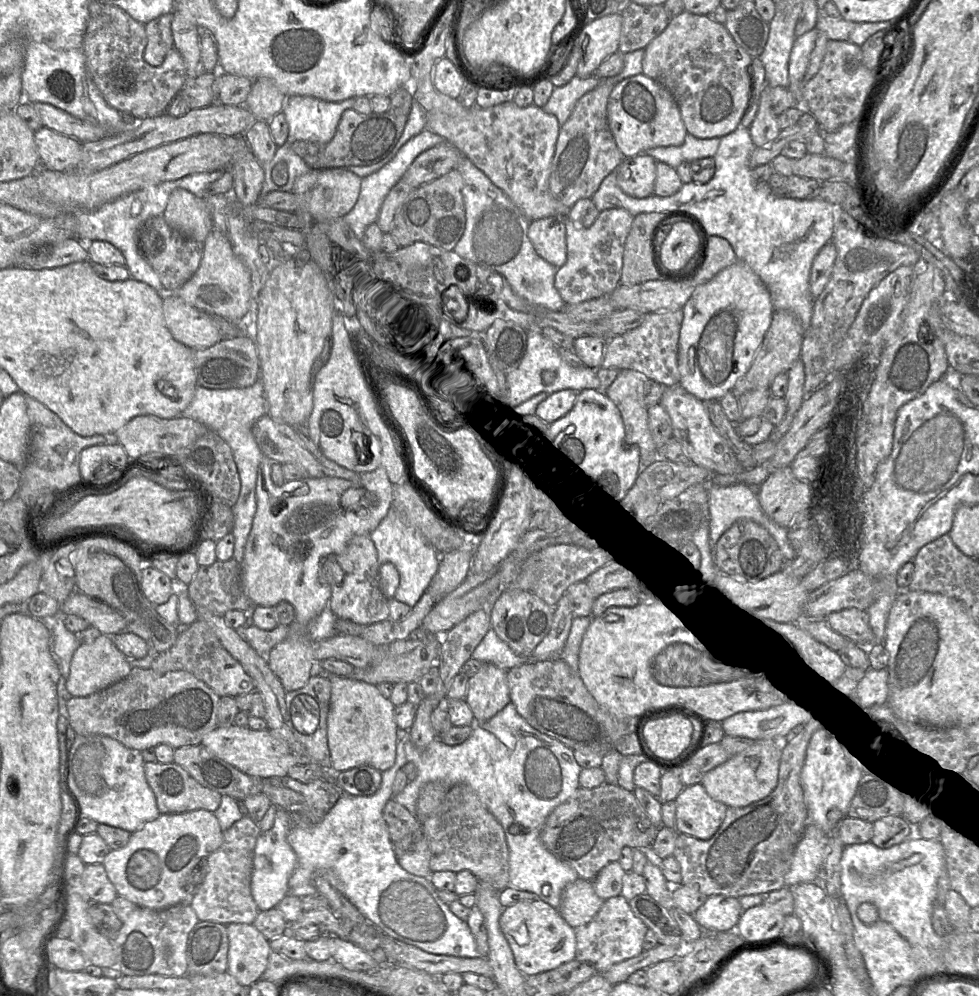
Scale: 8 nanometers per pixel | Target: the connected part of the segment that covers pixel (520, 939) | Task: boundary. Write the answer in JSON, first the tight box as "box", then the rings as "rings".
{"box":[499,898,575,976],"rings":[[[540,898],[521,900],[503,908],[499,925],[511,948],[515,965],[524,976],[553,970],[575,959],[574,928],[563,919],[558,909]]]}

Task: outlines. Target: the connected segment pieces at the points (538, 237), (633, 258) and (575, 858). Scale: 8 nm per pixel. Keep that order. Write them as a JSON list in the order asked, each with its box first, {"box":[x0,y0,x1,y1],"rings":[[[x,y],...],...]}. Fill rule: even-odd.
[{"box":[528,217,567,268],"rings":[[[561,217],[533,220],[529,224],[528,238],[536,253],[557,268],[567,259],[566,229]]]},{"box":[619,213,664,286],"rings":[[[641,213],[634,217],[625,241],[619,285],[634,286],[658,280],[654,268],[652,237],[664,213]]]},{"box":[540,783,660,881],"rings":[[[604,783],[591,789],[578,787],[569,799],[554,808],[541,829],[540,840],[553,856],[573,868],[579,878],[592,881],[602,868],[619,860],[621,850],[625,846],[646,849],[650,855],[651,845],[659,829],[660,827],[651,822],[633,791],[626,790],[618,784]]]}]

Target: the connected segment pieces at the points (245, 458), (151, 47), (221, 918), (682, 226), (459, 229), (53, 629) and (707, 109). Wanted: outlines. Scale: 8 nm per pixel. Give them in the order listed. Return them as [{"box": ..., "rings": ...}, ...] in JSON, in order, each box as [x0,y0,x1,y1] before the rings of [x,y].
[{"box":[178,378,268,564],"rings":[[[260,378],[246,388],[208,389],[197,385],[195,395],[189,406],[178,417],[189,417],[215,432],[231,448],[236,463],[241,487],[237,502],[232,507],[234,526],[233,558],[240,564],[243,560],[244,549],[257,510],[256,483],[258,467],[263,453],[253,436],[252,428],[262,416],[268,414],[268,402],[265,397],[264,385]]]},{"box":[145,13,174,65],"rings":[[[173,13],[163,14],[145,24],[147,45],[145,60],[153,65],[161,65],[170,50],[174,48],[171,24]]]},{"box":[190,816,261,924],"rings":[[[244,816],[223,831],[220,847],[206,857],[207,874],[197,889],[190,906],[199,921],[252,924],[258,907],[251,893],[251,877],[256,841],[261,831],[256,822]]]},{"box":[660,223,700,274],"rings":[[[676,223],[660,246],[660,258],[673,274],[685,269],[700,247],[700,238],[688,223]]]},{"box":[389,169,466,251],"rings":[[[457,169],[414,188],[396,211],[389,233],[398,247],[423,242],[452,251],[463,235],[466,223],[462,196],[463,178]]]},{"box":[41,613,79,679],"rings":[[[63,613],[55,614],[52,618],[41,618],[50,629],[50,634],[54,638],[54,652],[60,659],[60,673],[67,679],[70,674],[70,663],[75,650],[79,647],[79,642],[75,633],[70,632],[64,625]]]},{"box":[642,11,752,138],"rings":[[[683,11],[681,14],[671,19],[665,30],[656,38],[654,38],[644,50],[645,54],[642,62],[642,74],[664,85],[673,94],[689,134],[697,138],[722,138],[737,128],[746,111],[746,108],[748,107],[751,90],[748,66],[751,64],[752,57],[744,49],[736,44],[723,24],[712,21],[707,15],[697,15],[688,11]]]}]

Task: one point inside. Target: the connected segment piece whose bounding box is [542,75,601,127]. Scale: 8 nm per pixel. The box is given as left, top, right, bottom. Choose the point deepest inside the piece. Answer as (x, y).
(563, 99)

